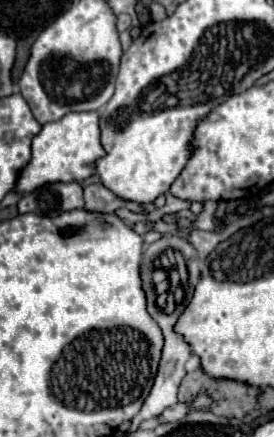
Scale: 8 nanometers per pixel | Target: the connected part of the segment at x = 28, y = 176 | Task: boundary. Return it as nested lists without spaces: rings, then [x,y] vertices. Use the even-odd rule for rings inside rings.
[[[96,111],[68,113],[58,121],[42,125],[42,131],[32,141],[32,159],[22,169],[16,191],[30,193],[40,185],[56,181],[84,181],[96,173],[94,165],[98,157],[104,157],[106,151],[100,143],[100,117]]]

